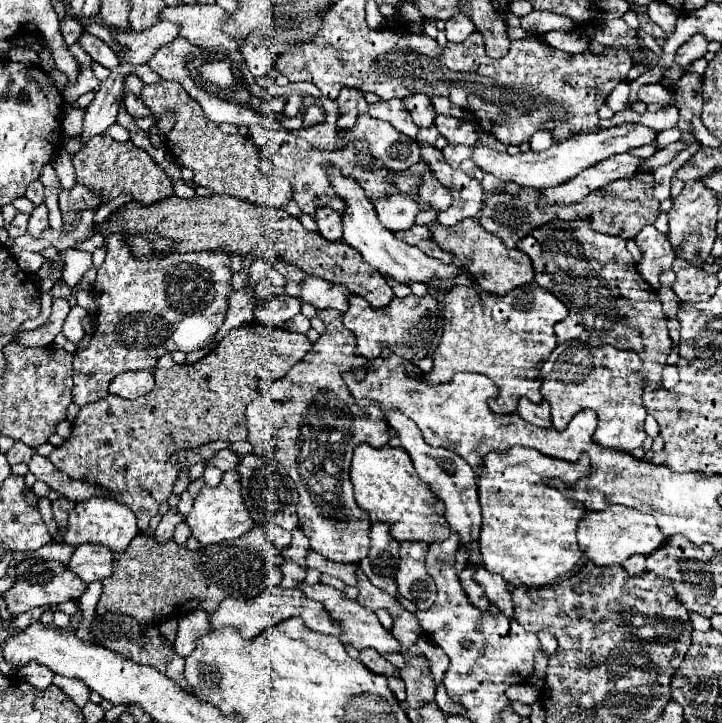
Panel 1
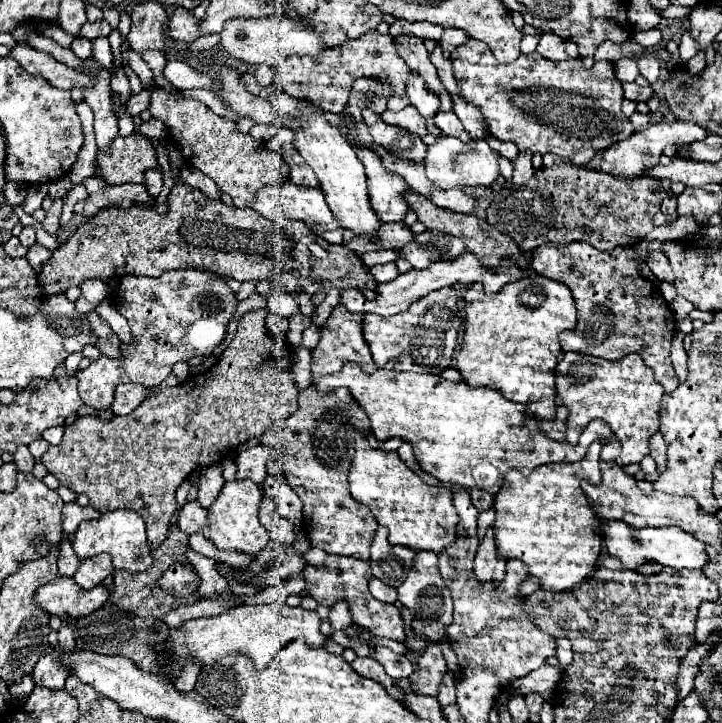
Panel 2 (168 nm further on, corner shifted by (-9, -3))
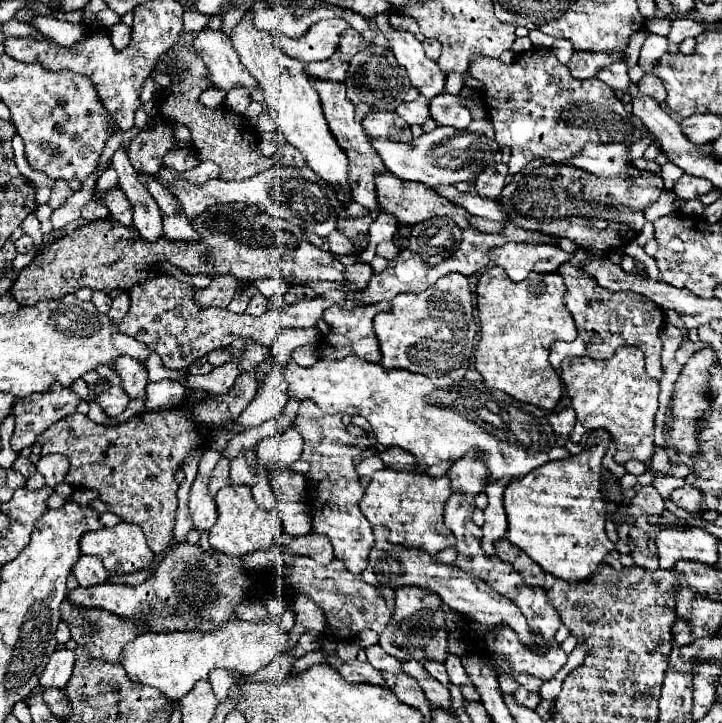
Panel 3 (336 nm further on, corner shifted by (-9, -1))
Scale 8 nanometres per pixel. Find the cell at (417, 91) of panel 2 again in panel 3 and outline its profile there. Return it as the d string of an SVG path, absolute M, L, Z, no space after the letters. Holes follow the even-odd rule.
M378 14L376 26L390 38L392 52L400 66L406 68L412 86L426 98L432 100L434 96L442 94L444 90L444 72L440 72L438 64L426 58L422 42L418 42L410 32L392 30L388 28L388 14Z

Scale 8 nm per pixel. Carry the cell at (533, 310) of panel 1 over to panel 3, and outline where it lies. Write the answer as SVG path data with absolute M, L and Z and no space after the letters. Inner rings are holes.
M490 268L482 272L476 286L478 300L478 318L480 318L480 342L476 348L476 370L482 374L484 384L490 388L498 388L510 394L514 400L534 404L542 410L554 410L562 398L562 380L556 370L548 362L550 344L554 340L574 340L576 338L576 322L572 314L564 306L566 284L564 278L556 274L530 274L530 278L522 282L510 282L504 270Z

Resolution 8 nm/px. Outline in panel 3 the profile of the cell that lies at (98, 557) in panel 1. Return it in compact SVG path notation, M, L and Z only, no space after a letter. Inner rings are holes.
M80 556L80 560L72 568L72 574L76 576L78 584L84 588L102 584L110 576L108 570L102 566L102 558L94 558L94 556Z

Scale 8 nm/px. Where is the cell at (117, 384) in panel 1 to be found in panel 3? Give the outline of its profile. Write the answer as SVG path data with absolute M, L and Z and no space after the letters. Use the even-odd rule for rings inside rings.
M110 386L106 392L102 392L98 398L96 398L96 402L104 408L104 412L108 414L108 416L120 416L124 410L126 410L126 406L128 406L128 394L124 392L124 388L122 386Z

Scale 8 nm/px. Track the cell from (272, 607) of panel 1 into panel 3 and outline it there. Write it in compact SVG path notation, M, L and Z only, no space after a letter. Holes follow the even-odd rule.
M268 616L268 620L258 622L234 618L212 632L144 632L124 648L124 658L120 664L130 680L158 688L170 700L180 700L198 680L208 678L212 668L230 668L250 676L268 666L284 652L290 640L290 632L282 632L278 624L280 616Z

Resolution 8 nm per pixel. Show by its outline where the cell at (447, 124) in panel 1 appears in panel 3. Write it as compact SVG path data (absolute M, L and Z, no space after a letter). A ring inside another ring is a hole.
M446 92L438 94L438 98L430 100L430 116L434 118L436 124L452 126L456 130L464 130L472 122L470 112L458 104L456 96L446 94Z

